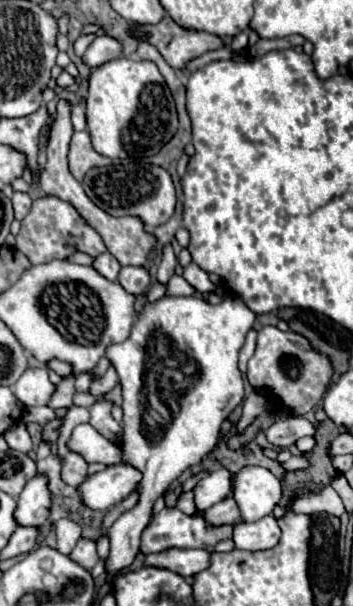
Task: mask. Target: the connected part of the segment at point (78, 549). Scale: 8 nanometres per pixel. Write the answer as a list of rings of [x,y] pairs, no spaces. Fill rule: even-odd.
[[[80,538],[78,544],[74,546],[70,558],[76,560],[76,562],[78,562],[80,566],[84,566],[86,570],[92,570],[94,564],[100,560],[98,554],[96,554],[96,542],[94,542],[94,540],[88,540],[88,538]]]

